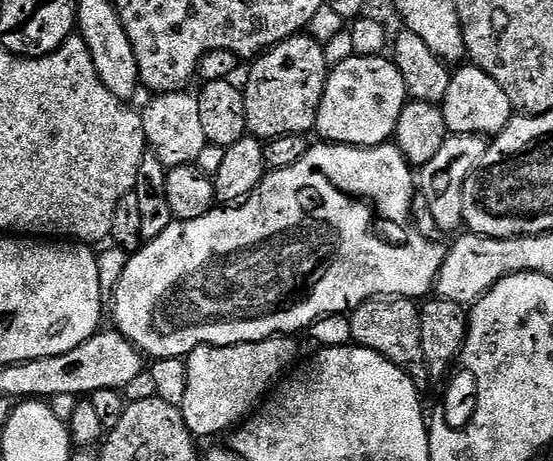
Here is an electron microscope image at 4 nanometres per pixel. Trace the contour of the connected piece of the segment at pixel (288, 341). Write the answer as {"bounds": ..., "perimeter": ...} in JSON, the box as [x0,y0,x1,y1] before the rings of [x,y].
{"bounds":[181,334,299,437],"perimeter":[[[290,334],[274,335],[261,341],[220,347],[215,343],[206,343],[203,347],[193,349],[185,359],[188,388],[185,389],[181,404],[183,416],[192,432],[199,437],[219,435],[222,431],[230,432],[236,425],[242,424],[264,402],[276,380],[298,357],[299,343],[295,339],[298,338]]]}

